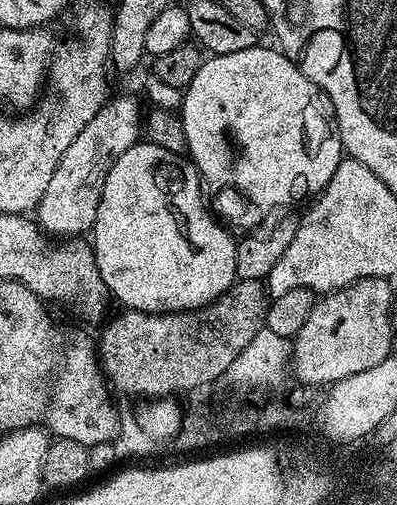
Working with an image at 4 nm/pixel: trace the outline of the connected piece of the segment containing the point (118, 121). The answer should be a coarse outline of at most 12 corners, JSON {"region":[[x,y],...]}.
{"region":[[117,97],[63,151],[35,220],[92,230],[115,159],[143,137],[143,109]]}

